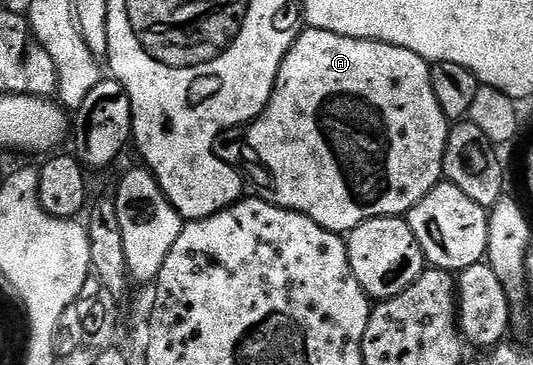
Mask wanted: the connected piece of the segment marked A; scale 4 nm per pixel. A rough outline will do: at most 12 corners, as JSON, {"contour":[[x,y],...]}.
{"contour":[[307,26],[246,125],[262,199],[346,234],[444,179],[431,64]]}

